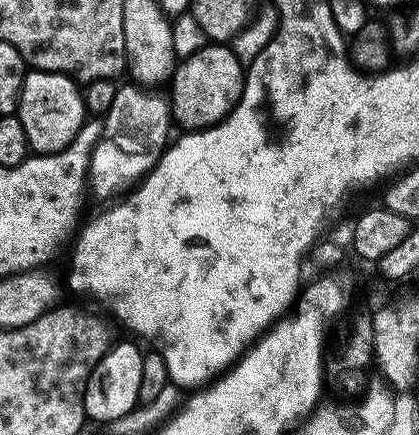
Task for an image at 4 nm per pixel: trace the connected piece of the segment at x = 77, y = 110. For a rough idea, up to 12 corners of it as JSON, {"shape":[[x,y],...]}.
{"shape":[[31,69],[17,117],[35,155],[58,154],[88,121],[79,83]]}

